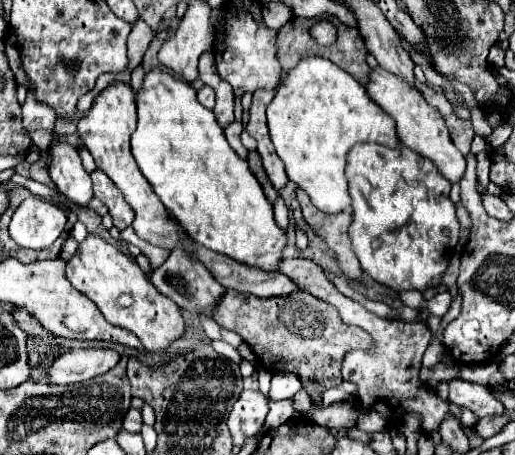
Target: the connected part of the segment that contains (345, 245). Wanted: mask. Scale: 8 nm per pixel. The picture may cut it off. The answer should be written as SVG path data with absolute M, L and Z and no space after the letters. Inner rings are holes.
M297 189L297 201L301 203L301 211L303 211L303 217L305 217L307 225L335 253L343 275L351 281L361 283L363 281L363 269L361 269L359 261L355 259L355 253L351 251L351 239L349 239L349 233L347 233L347 229L351 225L351 215L349 213L323 215L323 211L319 211L311 203L311 199L307 199L307 193L301 191L301 189Z

